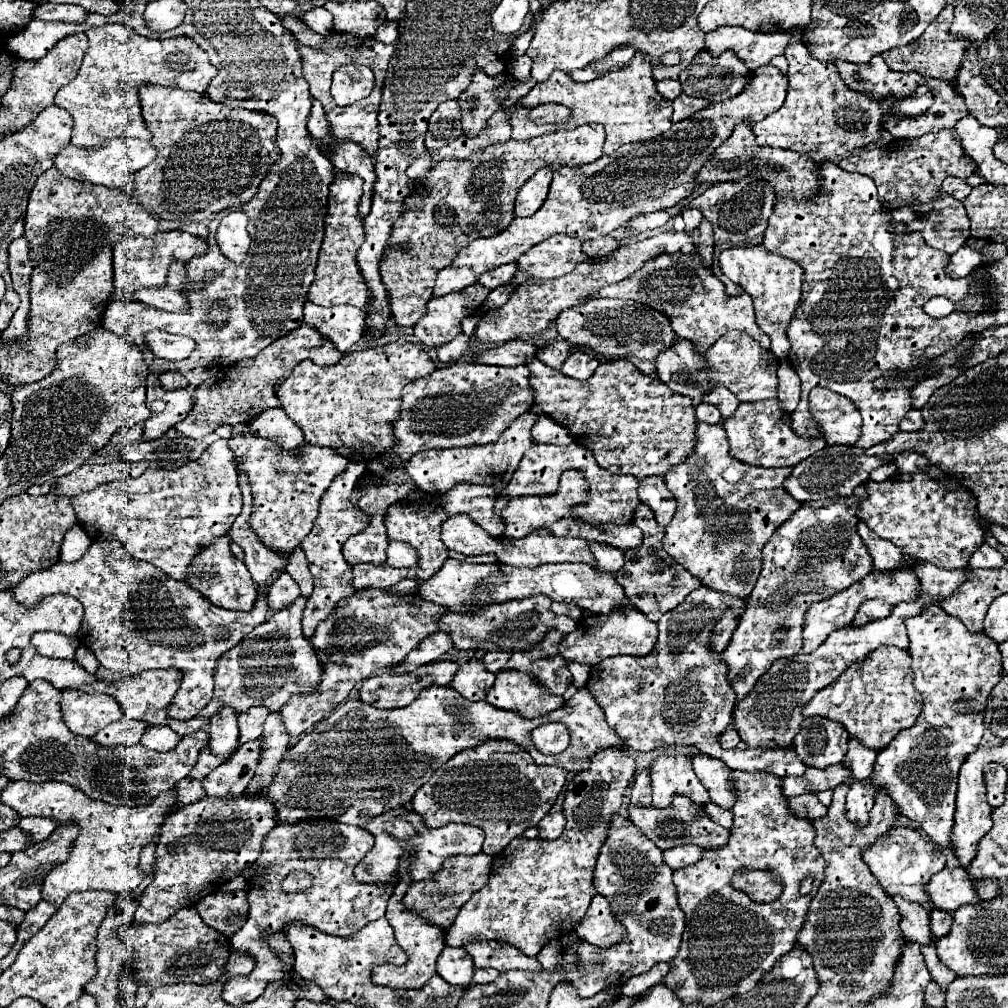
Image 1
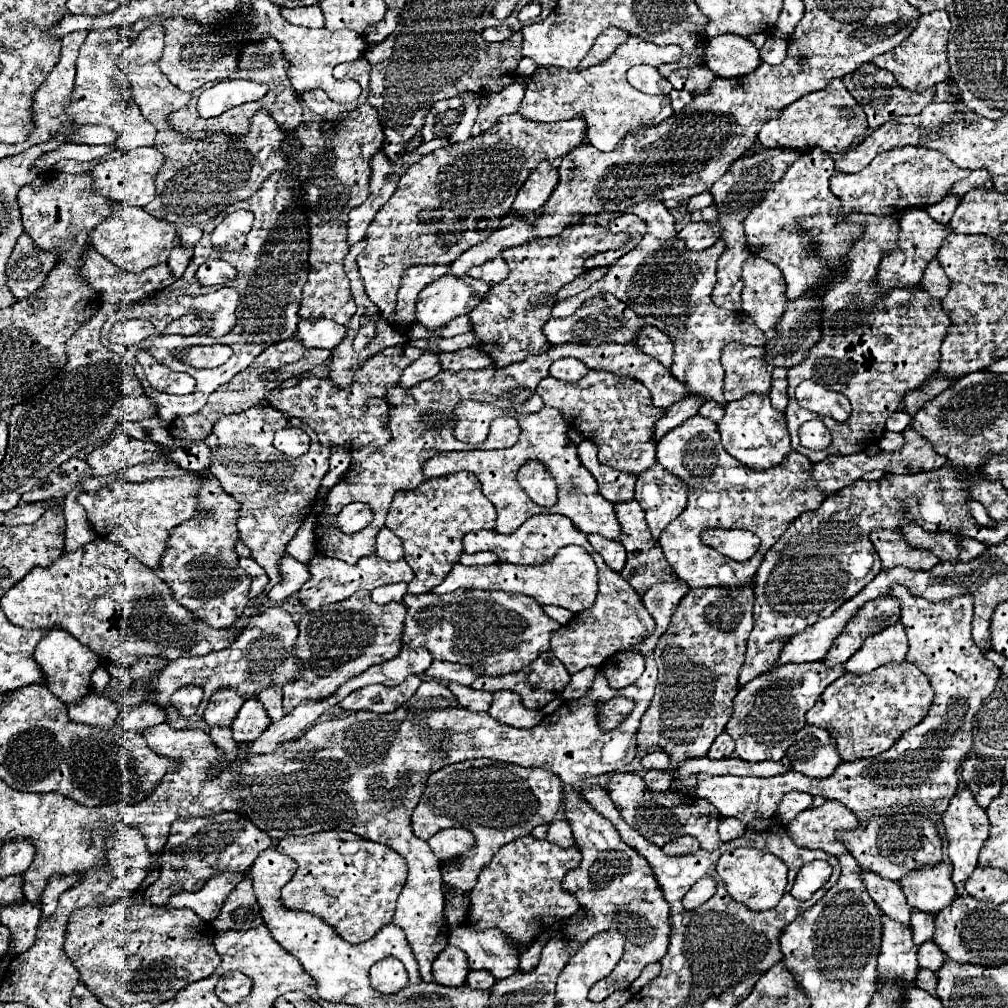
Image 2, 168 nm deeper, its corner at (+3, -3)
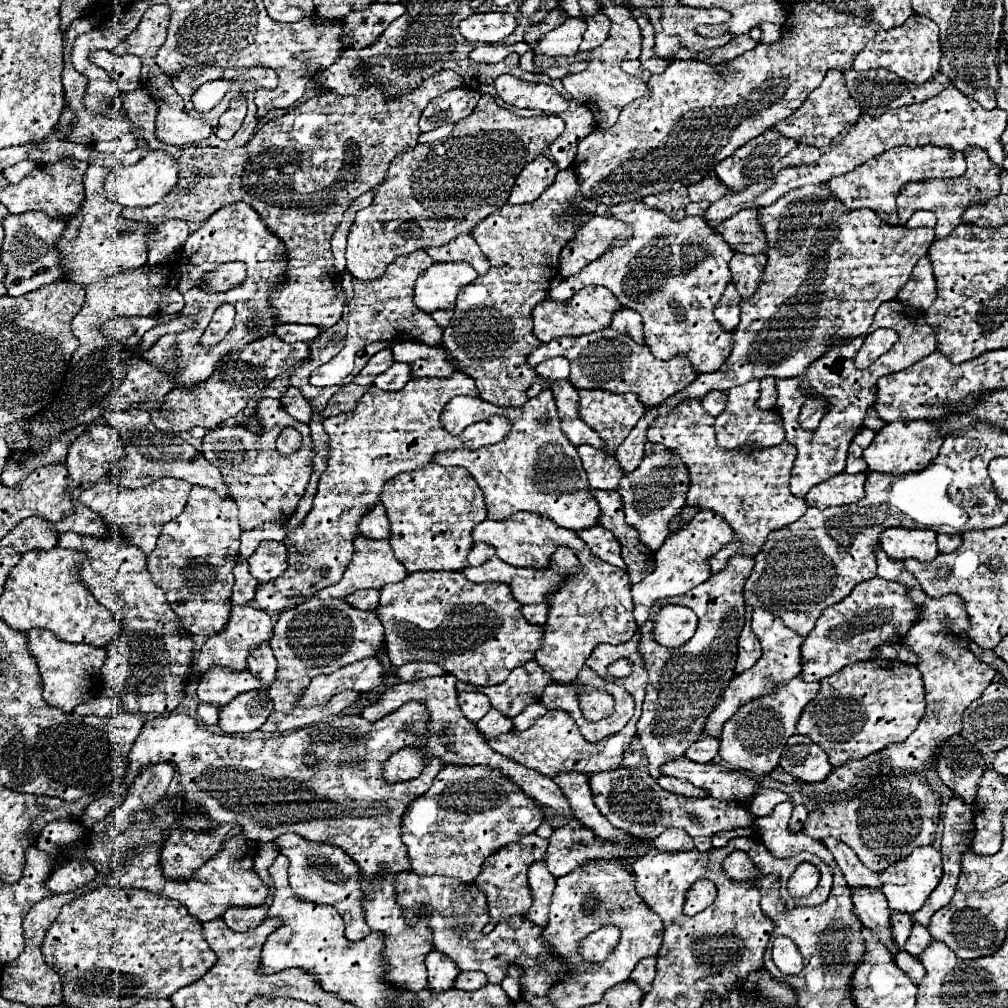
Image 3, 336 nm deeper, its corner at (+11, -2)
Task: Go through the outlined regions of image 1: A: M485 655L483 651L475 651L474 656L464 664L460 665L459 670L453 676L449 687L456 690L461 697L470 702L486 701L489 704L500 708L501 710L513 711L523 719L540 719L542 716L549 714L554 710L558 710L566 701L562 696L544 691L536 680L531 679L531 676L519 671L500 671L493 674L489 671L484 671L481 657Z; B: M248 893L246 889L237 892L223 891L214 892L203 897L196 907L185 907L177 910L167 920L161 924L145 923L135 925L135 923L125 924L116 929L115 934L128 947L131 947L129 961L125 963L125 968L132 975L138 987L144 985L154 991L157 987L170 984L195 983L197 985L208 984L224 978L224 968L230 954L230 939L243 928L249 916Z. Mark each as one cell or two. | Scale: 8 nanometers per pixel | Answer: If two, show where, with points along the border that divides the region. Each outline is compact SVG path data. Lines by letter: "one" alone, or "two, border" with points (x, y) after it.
A: two, border (496, 674), (492, 686), (486, 694), (486, 700)
B: two, border (196, 907), (199, 917), (205, 923), (230, 938)

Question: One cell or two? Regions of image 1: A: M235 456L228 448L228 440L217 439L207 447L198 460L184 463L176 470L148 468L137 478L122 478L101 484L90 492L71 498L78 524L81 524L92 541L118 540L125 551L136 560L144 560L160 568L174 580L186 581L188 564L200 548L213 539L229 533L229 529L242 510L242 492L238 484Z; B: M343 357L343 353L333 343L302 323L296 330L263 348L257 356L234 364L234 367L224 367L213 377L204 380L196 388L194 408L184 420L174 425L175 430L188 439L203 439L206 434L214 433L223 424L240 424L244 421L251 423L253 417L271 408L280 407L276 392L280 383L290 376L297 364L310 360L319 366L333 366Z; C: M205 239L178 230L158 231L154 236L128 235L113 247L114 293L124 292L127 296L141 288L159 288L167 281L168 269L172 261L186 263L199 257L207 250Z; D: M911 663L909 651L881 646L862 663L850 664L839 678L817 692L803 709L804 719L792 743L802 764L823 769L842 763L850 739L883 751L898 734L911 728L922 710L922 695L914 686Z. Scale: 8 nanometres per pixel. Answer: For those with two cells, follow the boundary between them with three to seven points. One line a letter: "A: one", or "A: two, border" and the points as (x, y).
A: one
B: one
C: one
D: two, border (804, 717), (820, 715), (838, 722), (850, 738)

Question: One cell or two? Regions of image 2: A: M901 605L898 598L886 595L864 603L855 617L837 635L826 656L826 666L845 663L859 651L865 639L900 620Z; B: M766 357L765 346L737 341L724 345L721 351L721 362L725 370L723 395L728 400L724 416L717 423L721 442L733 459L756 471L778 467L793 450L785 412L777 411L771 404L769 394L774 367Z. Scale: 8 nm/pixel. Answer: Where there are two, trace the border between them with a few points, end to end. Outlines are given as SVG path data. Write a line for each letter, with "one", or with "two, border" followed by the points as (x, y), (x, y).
A: one
B: two, border (768, 395), (759, 393), (745, 394), (736, 400), (728, 402)

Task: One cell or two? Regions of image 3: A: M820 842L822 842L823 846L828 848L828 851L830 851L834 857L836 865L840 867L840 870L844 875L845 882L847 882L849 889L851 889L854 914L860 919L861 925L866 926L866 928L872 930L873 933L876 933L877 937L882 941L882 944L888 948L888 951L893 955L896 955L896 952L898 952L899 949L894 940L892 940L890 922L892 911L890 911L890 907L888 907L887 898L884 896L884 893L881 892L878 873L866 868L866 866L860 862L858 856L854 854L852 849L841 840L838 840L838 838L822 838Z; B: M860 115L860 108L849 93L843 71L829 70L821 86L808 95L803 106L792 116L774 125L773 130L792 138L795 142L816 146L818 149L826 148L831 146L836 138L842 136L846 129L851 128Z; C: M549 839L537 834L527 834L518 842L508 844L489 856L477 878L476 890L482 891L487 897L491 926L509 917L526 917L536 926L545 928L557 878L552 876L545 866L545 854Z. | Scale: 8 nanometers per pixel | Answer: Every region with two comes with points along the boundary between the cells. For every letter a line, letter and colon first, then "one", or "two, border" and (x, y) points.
A: two, border (851, 889), (861, 887), (880, 889)
B: one
C: two, border (542, 859), (534, 861), (527, 868), (526, 881), (531, 894), (531, 904), (525, 916)

